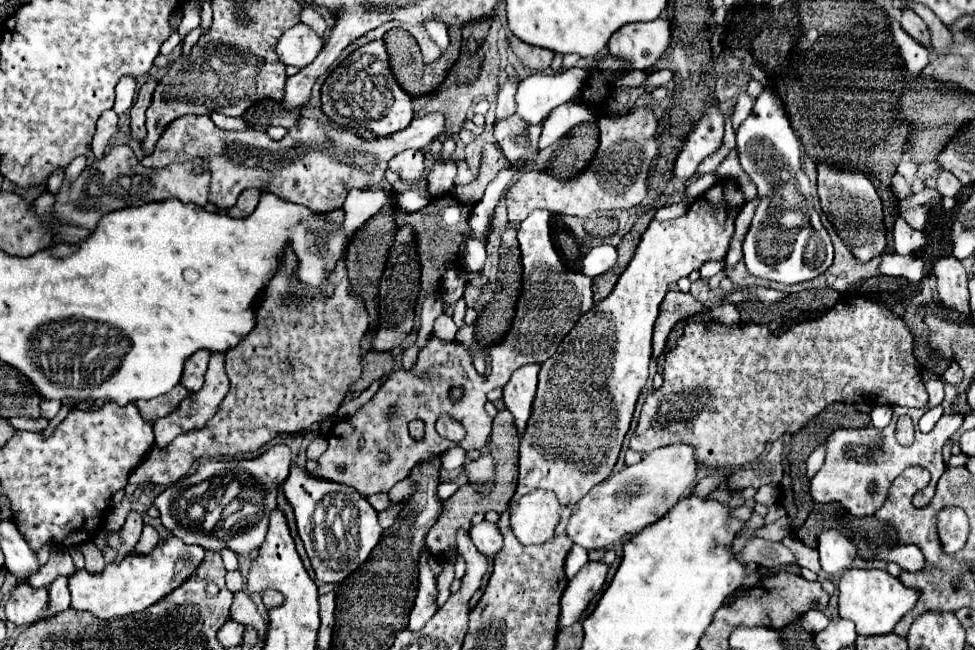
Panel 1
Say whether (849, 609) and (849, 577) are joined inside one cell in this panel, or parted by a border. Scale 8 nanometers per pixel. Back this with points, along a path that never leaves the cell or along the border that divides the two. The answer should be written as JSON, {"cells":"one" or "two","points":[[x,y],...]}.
{"cells":"one","points":[[847,593]]}

